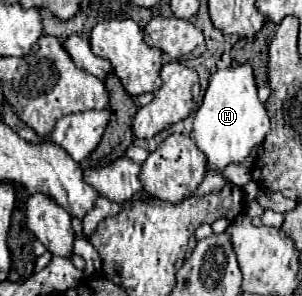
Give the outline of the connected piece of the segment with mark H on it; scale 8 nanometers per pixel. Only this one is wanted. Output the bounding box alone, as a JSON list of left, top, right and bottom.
[191,64,269,172]

